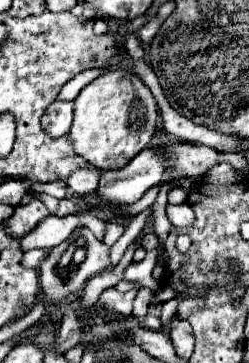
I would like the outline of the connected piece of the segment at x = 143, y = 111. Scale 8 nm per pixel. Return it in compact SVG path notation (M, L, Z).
M110 69L88 83L74 99L70 139L74 143L74 151L88 159L88 163L96 169L120 169L136 153L148 147L156 131L156 119L158 107L142 79L126 69Z

